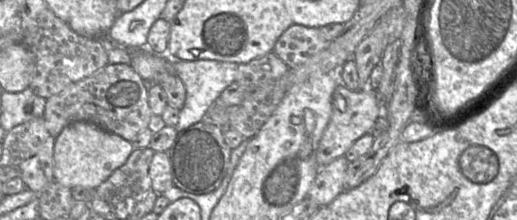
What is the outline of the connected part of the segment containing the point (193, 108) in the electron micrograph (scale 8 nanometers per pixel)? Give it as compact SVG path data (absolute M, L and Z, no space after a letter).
M171 57L170 62L175 74L181 78L186 88L185 104L180 111L179 121L175 126L177 131L180 132L202 121L203 116L219 98L222 91L235 81L239 64L215 60L185 61Z

